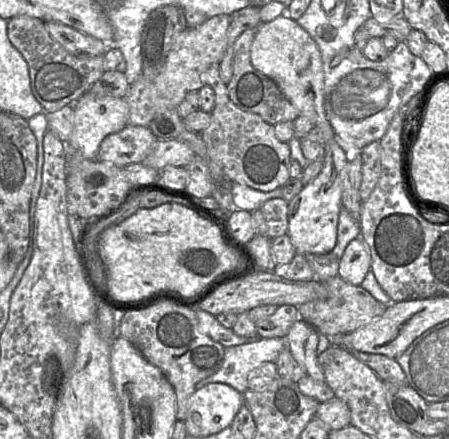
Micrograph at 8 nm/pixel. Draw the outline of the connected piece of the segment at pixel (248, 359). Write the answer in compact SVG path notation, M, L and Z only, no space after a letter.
M252 338L247 343L226 347L224 358L218 370L197 384L197 389L209 383L222 383L240 393L248 390L249 373L265 362L274 362L285 348L284 338Z

